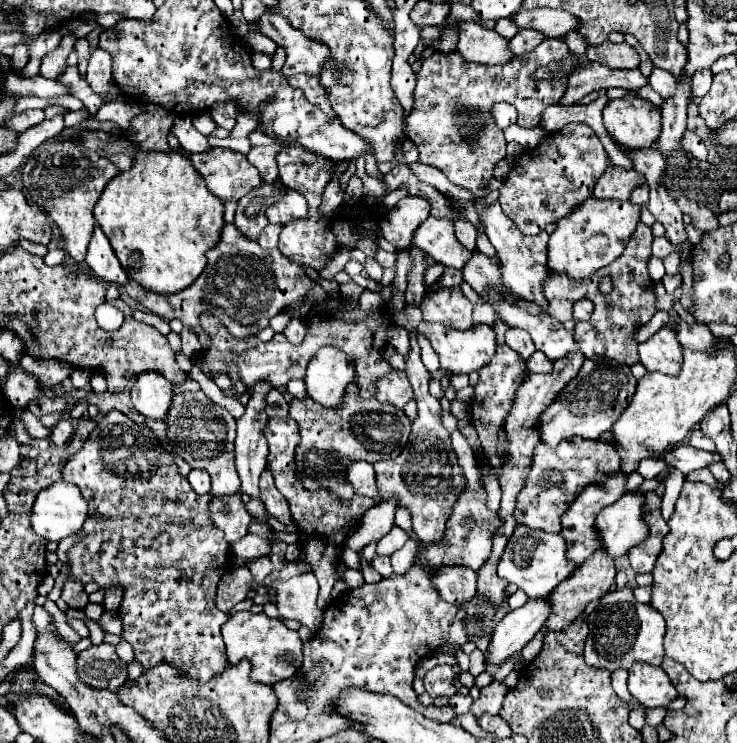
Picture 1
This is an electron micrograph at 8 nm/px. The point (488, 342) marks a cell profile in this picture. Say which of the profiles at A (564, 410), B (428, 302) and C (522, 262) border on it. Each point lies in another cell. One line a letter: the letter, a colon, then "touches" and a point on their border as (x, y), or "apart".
A: apart
B: touches (447, 326)
C: apart

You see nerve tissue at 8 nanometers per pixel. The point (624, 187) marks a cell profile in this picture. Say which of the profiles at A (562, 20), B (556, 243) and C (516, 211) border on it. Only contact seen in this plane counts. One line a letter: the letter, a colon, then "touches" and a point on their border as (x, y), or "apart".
A: apart
B: touches (611, 199)
C: touches (597, 181)

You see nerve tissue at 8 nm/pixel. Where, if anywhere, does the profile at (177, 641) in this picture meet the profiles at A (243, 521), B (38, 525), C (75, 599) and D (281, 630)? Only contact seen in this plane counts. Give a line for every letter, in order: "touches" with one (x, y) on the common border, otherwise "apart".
A: touches (215, 523)
B: touches (83, 498)
C: touches (76, 580)
D: touches (223, 639)

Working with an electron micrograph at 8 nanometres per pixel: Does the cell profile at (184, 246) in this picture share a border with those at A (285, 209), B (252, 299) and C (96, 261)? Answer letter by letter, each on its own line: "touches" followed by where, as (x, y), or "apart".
A: apart
B: touches (191, 283)
C: touches (114, 252)

